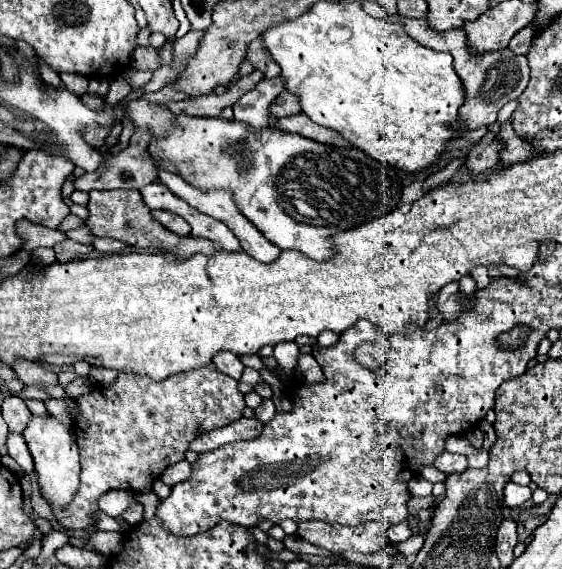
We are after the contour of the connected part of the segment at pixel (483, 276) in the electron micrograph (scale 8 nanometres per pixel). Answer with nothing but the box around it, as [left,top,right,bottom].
[471,266,497,289]

